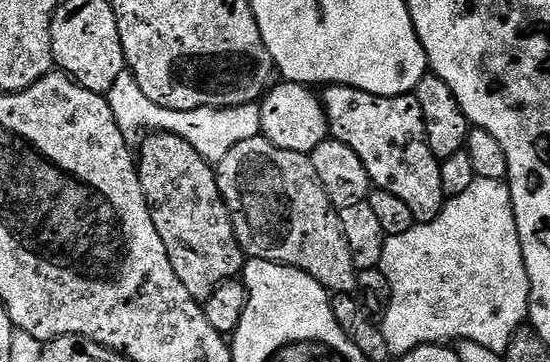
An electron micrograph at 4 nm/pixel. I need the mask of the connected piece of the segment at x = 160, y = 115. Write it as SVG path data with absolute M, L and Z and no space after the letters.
M125 72L114 80L114 88L106 95L110 108L114 112L114 120L118 120L118 128L129 136L135 136L139 130L143 132L163 132L182 136L190 144L194 144L197 152L207 162L218 164L230 152L230 148L242 144L242 140L254 140L261 137L262 116L257 103L227 106L226 108L198 108L197 110L171 110L154 104L149 100L142 88L138 88L138 80L133 74Z

